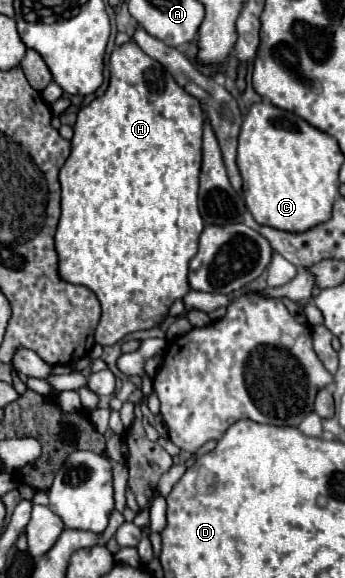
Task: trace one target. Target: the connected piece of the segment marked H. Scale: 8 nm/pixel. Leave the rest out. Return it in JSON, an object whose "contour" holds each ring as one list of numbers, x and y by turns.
{"contour":[[127,42,123,46,117,46,109,60,109,72,111,72,111,84,103,96,97,96,91,104,81,106,77,112,75,122,75,136,71,146,71,156,63,164,59,172,61,182,61,218,55,234,55,250,59,256,59,276,61,280,69,284,81,284,87,286,91,292,95,292,97,300,101,302,101,320,95,330,95,342,101,346,115,344,121,338,125,338,131,332,155,328,165,320,165,314,173,300,183,298,189,292,187,284,187,268,189,260,197,254,197,242,203,232,203,220,197,208,197,190,199,190,199,170,201,170,201,134,203,134,203,122,205,114,201,110,201,104,197,98,187,94,173,76,153,58,149,58,135,42]]}

